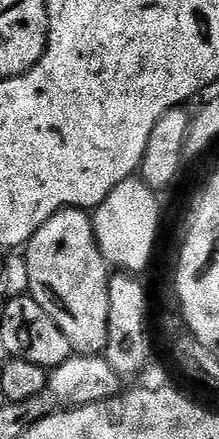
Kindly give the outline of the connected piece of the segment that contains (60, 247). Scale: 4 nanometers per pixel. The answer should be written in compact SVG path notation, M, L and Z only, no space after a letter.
M63 207L25 245L25 258L29 269L31 298L57 321L61 333L69 337L69 345L76 355L103 355L109 341L109 264L99 252L95 239L95 225L92 216L81 207Z

